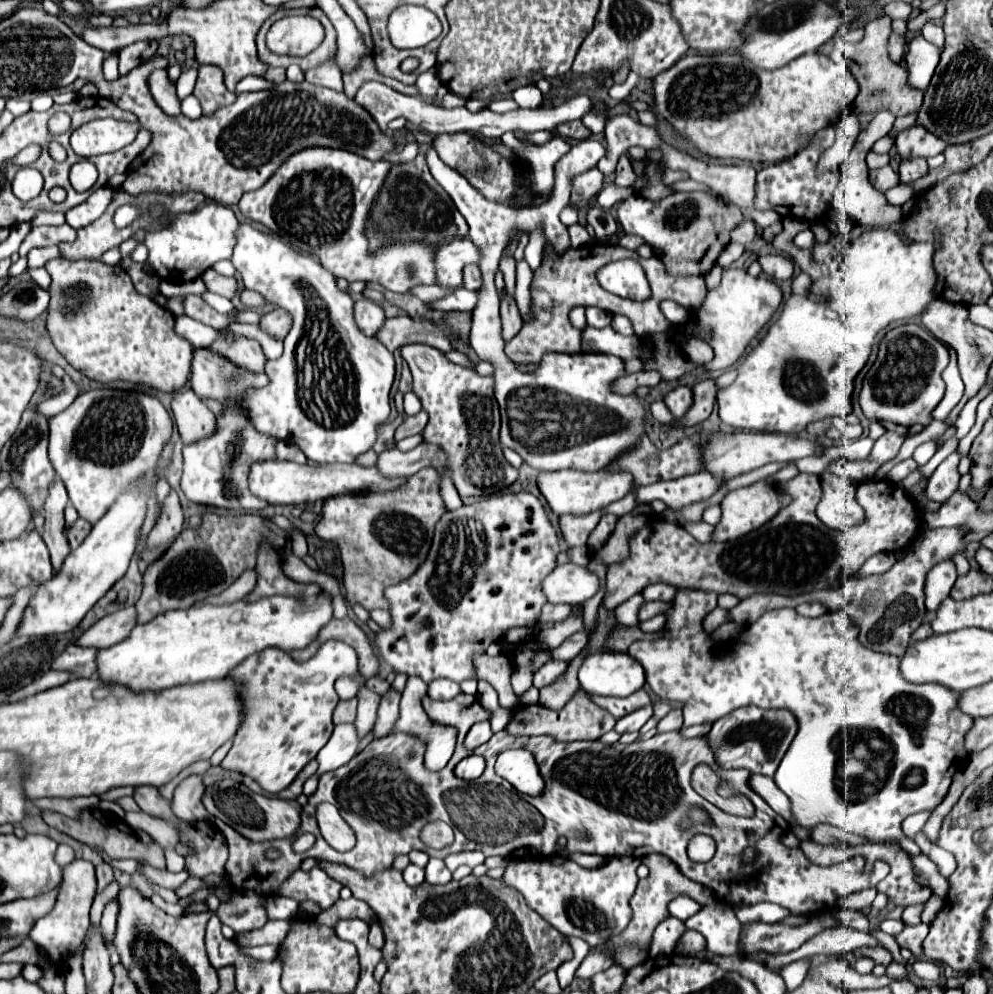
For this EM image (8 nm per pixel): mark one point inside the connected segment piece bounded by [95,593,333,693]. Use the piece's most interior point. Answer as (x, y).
(204, 643)

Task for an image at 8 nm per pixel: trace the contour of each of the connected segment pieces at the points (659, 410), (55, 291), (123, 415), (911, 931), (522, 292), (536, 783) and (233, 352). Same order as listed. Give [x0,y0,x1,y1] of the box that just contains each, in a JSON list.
[[649,401,671,425],[45,259,195,393],[49,387,173,523],[895,922,929,959],[515,259,533,321],[495,749,543,795],[211,337,267,373]]

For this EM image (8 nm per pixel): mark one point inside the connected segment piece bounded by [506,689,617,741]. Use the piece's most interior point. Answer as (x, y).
(580, 719)

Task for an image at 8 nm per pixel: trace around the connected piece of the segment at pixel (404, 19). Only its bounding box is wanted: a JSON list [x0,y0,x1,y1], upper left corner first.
[389,5,441,49]

